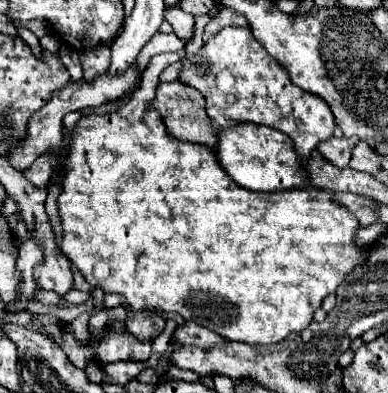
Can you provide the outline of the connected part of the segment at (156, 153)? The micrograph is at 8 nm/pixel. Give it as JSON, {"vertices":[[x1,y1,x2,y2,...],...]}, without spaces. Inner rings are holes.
{"vertices":[[177,52,153,56,143,72,141,88,133,92,129,102,125,102,123,106,119,106,115,112,109,112,109,114,83,116,71,132,63,128,63,142,49,150,57,158,55,168,59,166,63,170,63,182,61,182,63,190,57,198,57,210,59,210,61,228,63,228,61,250,79,268,79,272,83,274,87,284,91,284,95,288,101,286,103,292,121,294,131,304,131,308,135,312,143,312,143,310,173,312,185,320,193,320,193,322,221,334,227,340,237,340,237,342,245,342,251,346,277,344,277,342,285,340,291,332,301,332,303,328,307,328,313,320,313,312,317,308,321,308,323,298,327,294,335,292,335,288,345,280,345,274,349,274,357,264,361,264,365,260,367,250,353,244,353,236,359,230,357,218,347,208,335,204,333,192,327,192,327,190,303,188,303,190,283,190,283,192,251,192,247,188,241,188,219,166,219,160,217,160,213,148,207,148,203,144,185,142,185,140,175,140,167,132,159,112,155,112,155,108,153,108,153,90,157,90,159,74,163,72,163,68,177,60,179,60],[61,154,65,154,63,164,59,162]]}

